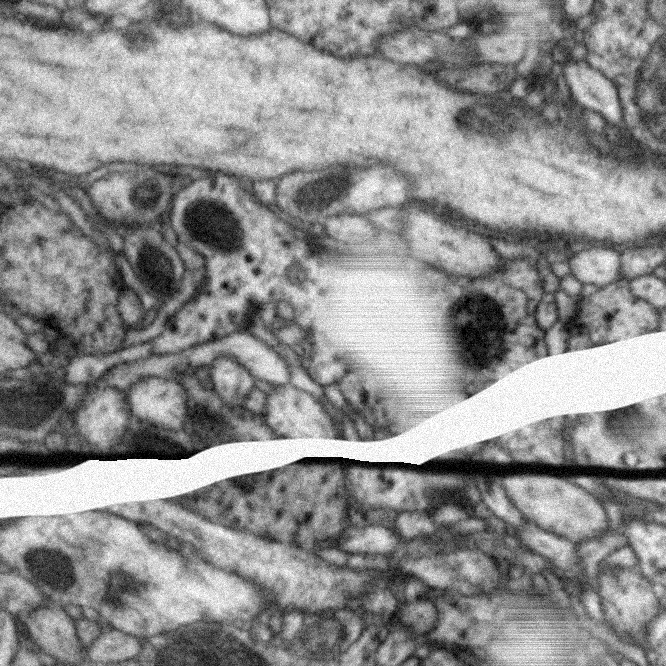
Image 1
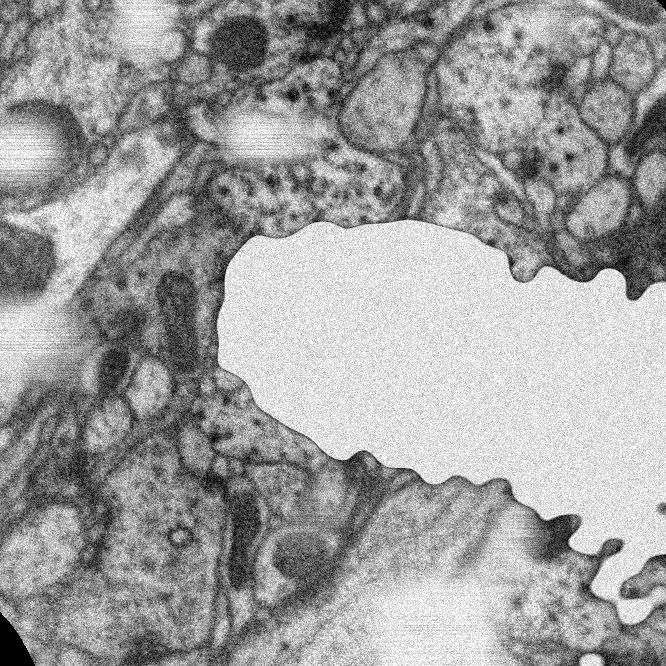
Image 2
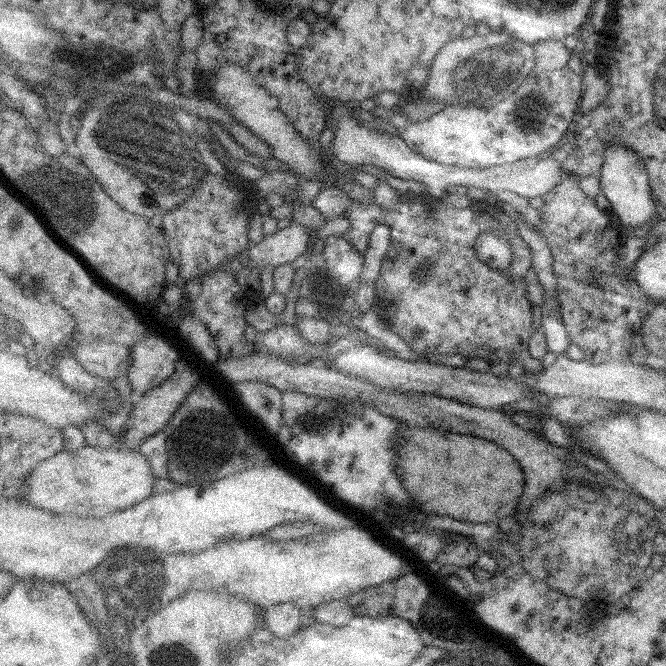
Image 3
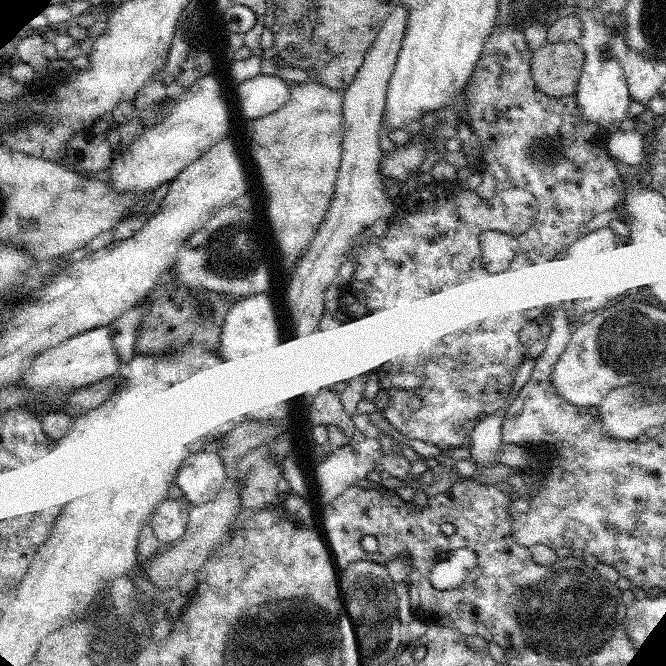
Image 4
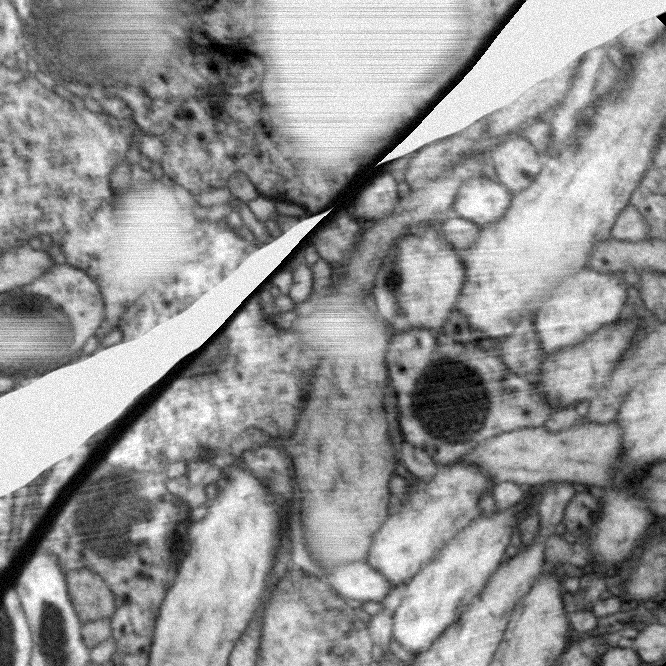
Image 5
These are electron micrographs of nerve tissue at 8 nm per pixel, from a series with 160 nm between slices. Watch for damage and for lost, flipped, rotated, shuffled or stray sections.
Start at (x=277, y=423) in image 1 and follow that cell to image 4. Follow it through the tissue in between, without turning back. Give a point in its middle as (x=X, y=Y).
(x=265, y=330)

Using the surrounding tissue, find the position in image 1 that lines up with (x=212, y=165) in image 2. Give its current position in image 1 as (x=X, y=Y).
(x=348, y=541)

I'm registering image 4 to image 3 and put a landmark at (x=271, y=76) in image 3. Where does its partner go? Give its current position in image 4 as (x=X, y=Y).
(x=492, y=563)

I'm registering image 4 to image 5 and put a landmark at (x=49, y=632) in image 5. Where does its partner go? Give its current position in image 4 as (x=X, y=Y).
(x=604, y=34)

